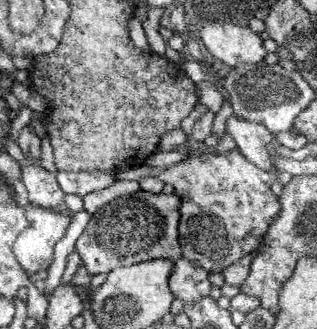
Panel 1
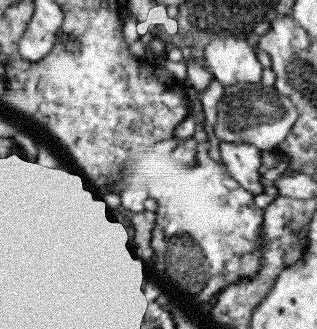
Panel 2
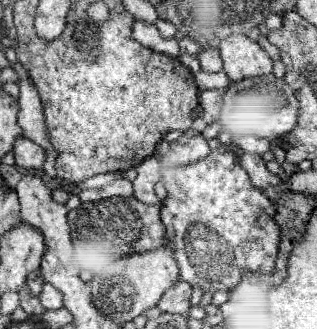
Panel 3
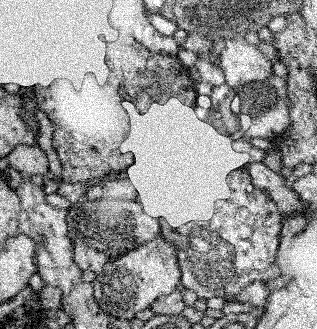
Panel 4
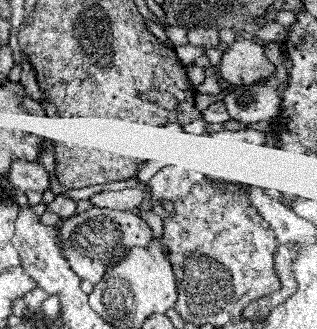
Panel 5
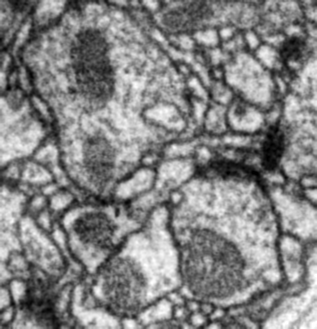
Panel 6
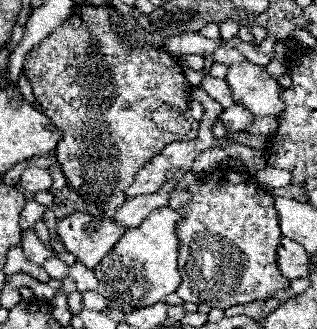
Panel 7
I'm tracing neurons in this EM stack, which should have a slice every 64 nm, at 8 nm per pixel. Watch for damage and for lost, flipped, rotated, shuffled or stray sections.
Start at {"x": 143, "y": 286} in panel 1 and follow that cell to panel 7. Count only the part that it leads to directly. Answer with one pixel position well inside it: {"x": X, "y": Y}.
{"x": 142, "y": 271}

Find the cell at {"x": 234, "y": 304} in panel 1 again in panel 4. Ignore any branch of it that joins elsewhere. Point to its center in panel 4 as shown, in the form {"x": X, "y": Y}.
{"x": 231, "y": 307}

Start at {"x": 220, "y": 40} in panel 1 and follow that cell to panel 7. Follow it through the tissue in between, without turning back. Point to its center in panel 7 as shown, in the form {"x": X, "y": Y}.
{"x": 252, "y": 87}

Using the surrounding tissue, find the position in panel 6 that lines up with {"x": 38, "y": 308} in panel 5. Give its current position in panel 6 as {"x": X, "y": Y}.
{"x": 40, "y": 298}

